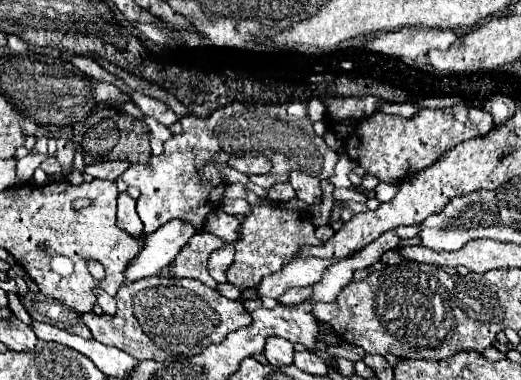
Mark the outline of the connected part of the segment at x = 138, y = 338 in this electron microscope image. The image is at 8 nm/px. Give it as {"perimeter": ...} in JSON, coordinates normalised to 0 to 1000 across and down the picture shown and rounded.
{"perimeter":[[[273,732],[238,747],[219,784],[226,800],[223,829],[169,821],[157,842],[188,900],[223,911],[261,947],[357,947],[403,905],[422,905],[438,874],[484,847],[461,789],[438,789],[411,758],[361,732]]]}

